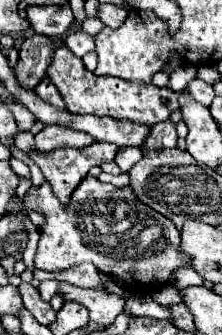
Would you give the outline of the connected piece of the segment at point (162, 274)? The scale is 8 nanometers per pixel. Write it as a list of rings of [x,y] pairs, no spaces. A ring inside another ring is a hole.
[[[87,174],[73,190],[69,206],[63,206],[51,186],[43,182],[37,188],[29,188],[23,196],[23,206],[41,212],[45,218],[45,224],[39,228],[41,238],[35,254],[35,266],[41,270],[59,272],[91,262],[103,274],[125,284],[155,288],[167,284],[175,270],[191,266],[191,258],[181,252],[181,232],[169,218],[141,204],[131,186],[117,188]],[[149,246],[153,246],[151,252],[145,252]]]

